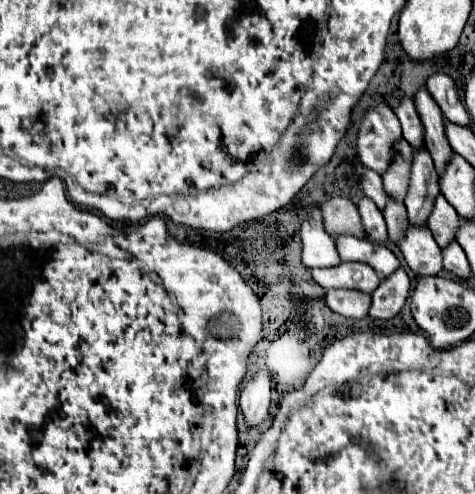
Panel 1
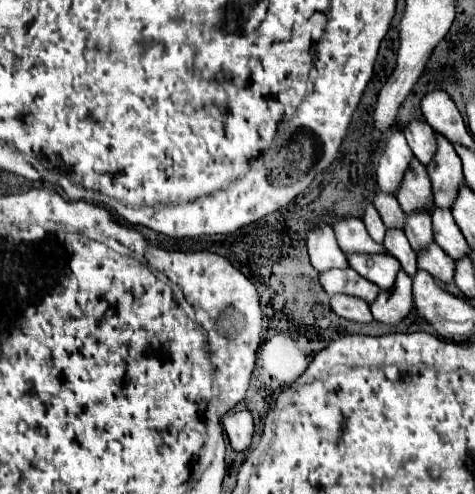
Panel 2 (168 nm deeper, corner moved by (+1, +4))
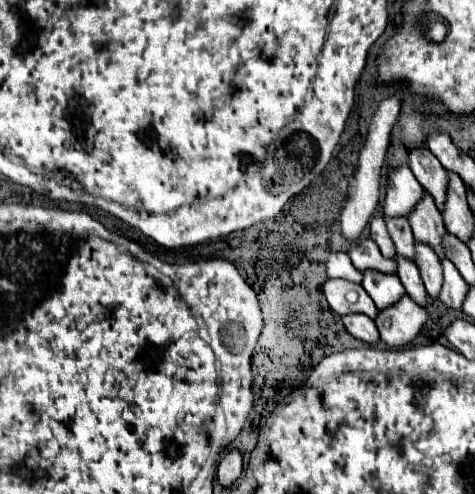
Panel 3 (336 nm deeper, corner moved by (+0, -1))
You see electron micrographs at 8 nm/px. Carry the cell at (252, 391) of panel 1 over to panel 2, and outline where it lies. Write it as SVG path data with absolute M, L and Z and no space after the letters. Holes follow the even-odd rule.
M245 408L231 410L229 414L225 414L225 418L221 422L223 422L227 438L231 442L231 448L235 452L243 452L243 450L247 450L251 446L253 418L251 418L249 410L245 410Z

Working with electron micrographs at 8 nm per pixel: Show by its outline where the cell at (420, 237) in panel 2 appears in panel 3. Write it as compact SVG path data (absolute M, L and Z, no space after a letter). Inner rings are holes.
M416 241L416 265L420 267L420 275L428 295L438 297L442 287L442 265L436 251L430 245Z

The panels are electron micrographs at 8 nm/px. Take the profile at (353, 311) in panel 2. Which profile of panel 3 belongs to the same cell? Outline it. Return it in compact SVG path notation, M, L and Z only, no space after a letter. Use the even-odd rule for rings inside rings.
M344 315L342 317L344 327L348 329L348 333L352 333L356 339L364 341L364 343L378 343L378 329L374 325L372 319L368 319L368 315Z

